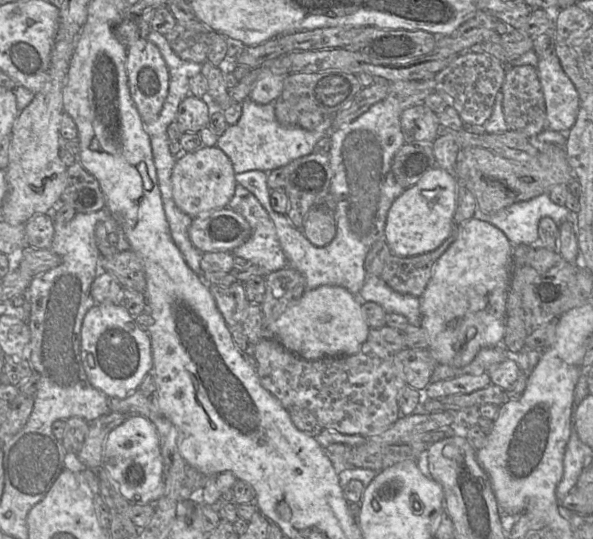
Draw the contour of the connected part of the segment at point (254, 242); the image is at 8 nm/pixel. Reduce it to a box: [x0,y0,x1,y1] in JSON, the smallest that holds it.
[228,183,288,273]

